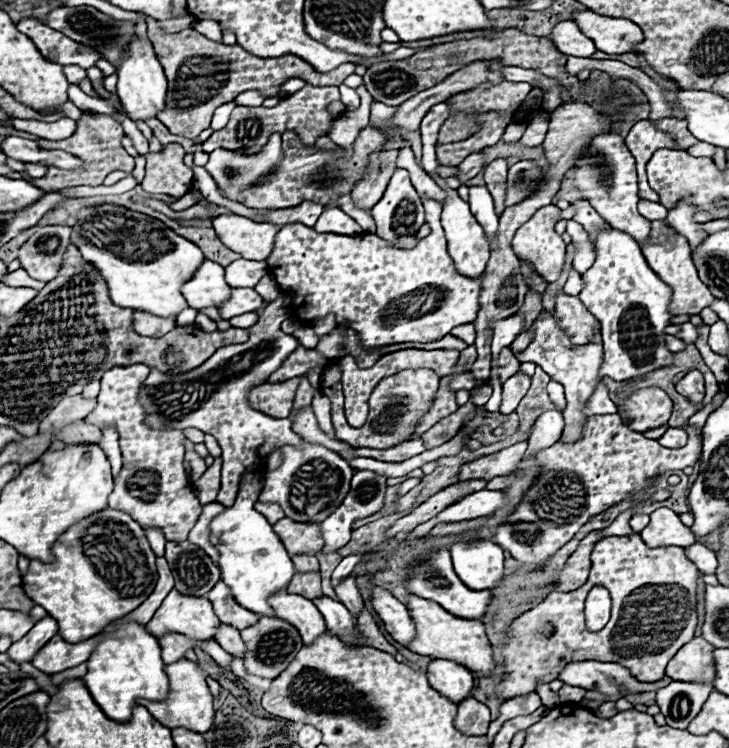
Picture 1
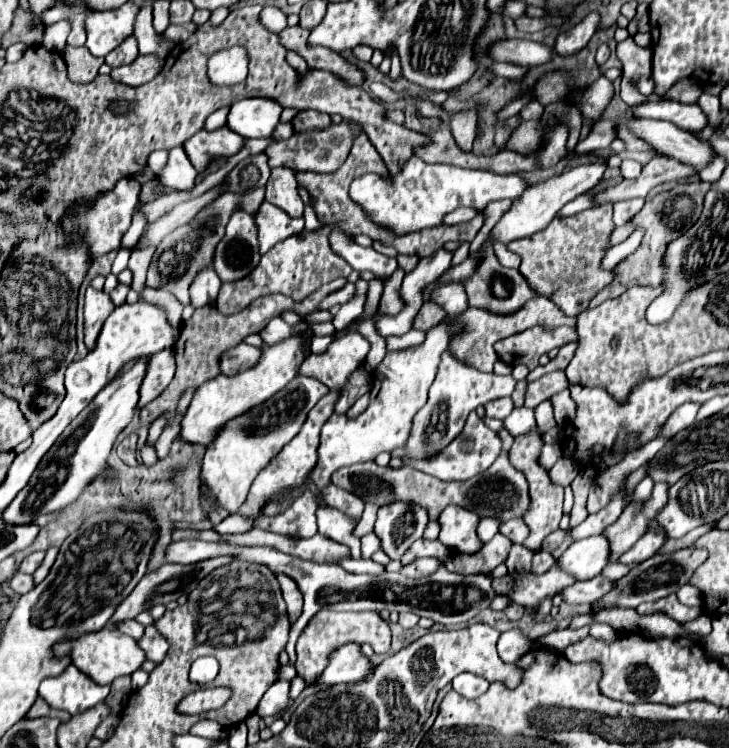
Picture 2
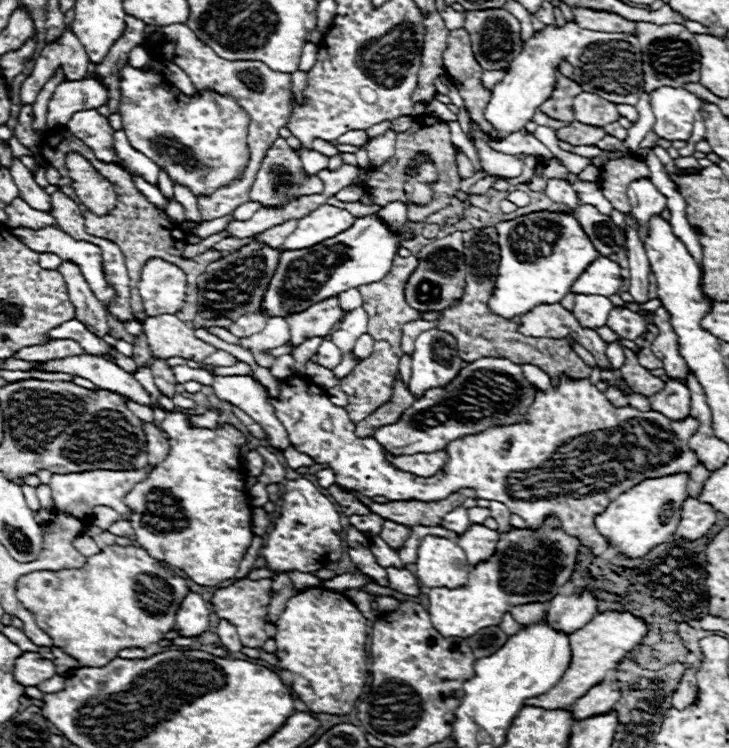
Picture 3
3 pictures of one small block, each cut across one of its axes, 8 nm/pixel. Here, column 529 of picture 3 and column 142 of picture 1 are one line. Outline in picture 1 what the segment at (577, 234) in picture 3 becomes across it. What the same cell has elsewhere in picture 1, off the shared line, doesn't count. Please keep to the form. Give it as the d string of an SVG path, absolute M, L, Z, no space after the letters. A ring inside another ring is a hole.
M110 204L80 210L78 222L72 228L72 244L80 248L86 262L92 262L100 270L116 306L146 310L162 318L176 318L188 308L180 292L182 282L188 282L194 270L206 260L196 244L174 234L174 230L156 218Z

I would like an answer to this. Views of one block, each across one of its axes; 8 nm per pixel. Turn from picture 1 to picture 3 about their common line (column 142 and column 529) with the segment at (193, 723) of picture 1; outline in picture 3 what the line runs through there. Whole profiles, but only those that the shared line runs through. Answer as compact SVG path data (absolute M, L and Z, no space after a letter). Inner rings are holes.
M604 612L596 614L584 628L570 634L570 650L572 660L560 682L548 690L548 694L542 694L540 698L530 698L524 702L524 706L536 706L544 710L558 710L572 706L578 698L582 698L592 686L600 684L612 670L616 670L616 664L630 652L634 646L642 640L646 634L646 626L642 620L636 620L630 612Z

